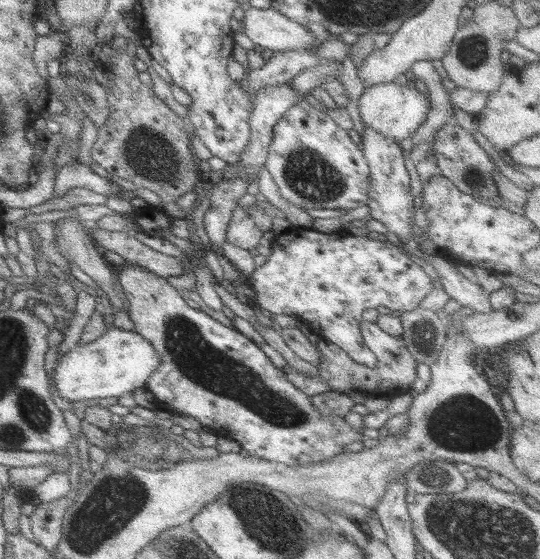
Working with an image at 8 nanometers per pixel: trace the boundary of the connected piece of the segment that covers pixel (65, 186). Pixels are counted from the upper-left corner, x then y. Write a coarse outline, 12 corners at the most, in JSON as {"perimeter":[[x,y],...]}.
{"perimeter":[[76,161],[56,172],[51,200],[72,188],[105,197],[118,193]]}

